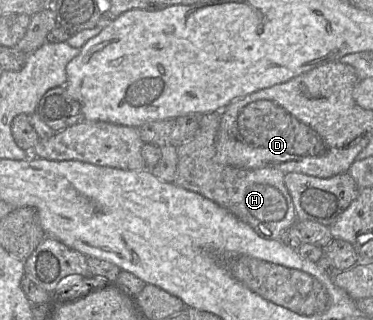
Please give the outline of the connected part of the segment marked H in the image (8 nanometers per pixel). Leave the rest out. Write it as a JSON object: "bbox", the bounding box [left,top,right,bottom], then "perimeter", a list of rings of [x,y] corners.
{"bbox":[174,112,298,240],"perimeter":[[[209,112],[200,117],[200,127],[197,133],[189,141],[177,146],[178,165],[174,183],[202,195],[228,210],[252,227],[259,236],[265,239],[279,240],[281,233],[285,229],[295,226],[298,221],[293,200],[285,186],[285,173],[272,167],[246,169],[217,163],[215,161],[215,142],[220,126],[220,112]]]}

